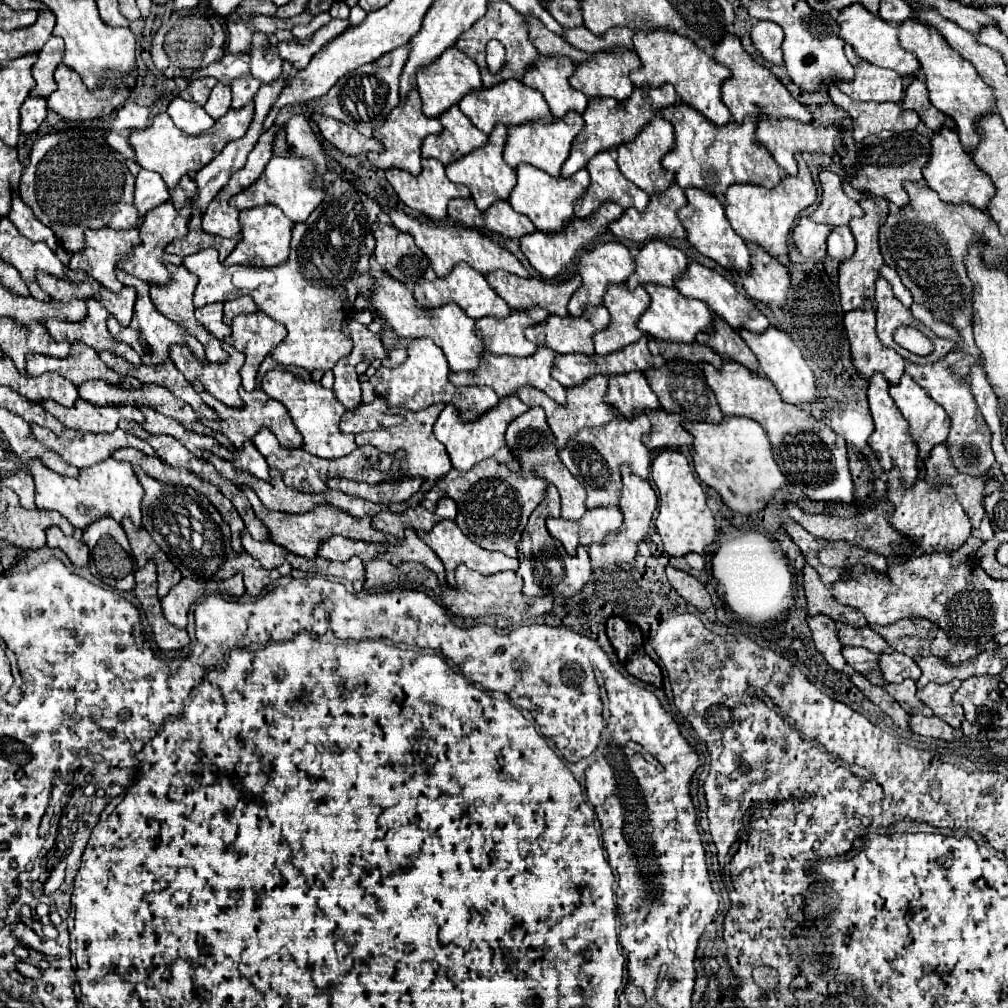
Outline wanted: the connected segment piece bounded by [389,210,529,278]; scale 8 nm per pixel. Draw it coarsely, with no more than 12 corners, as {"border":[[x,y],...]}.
{"border":[[391,210],[439,278],[465,260],[481,274],[529,278],[505,248],[467,226],[435,226]]}

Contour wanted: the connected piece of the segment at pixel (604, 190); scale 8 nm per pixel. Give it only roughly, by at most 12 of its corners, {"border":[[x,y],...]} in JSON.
{"border":[[609,150],[587,162],[591,186],[575,200],[587,218],[599,204],[645,210],[649,194],[629,182]]}

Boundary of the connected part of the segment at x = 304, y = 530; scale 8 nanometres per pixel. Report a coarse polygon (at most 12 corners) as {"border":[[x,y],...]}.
{"border":[[239,486],[269,540],[315,558],[333,534],[387,542],[369,518],[331,504],[305,514],[267,510],[249,486]]}

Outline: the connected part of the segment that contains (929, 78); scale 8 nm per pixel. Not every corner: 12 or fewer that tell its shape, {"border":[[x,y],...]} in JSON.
{"border":[[911,16],[899,44],[917,56],[931,104],[979,144],[975,120],[995,108],[991,88],[939,32]]}

